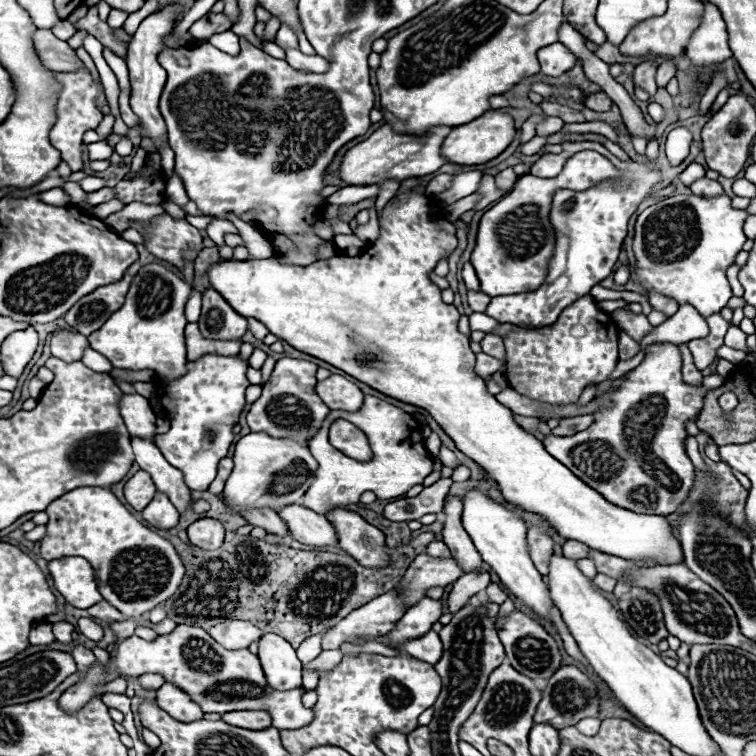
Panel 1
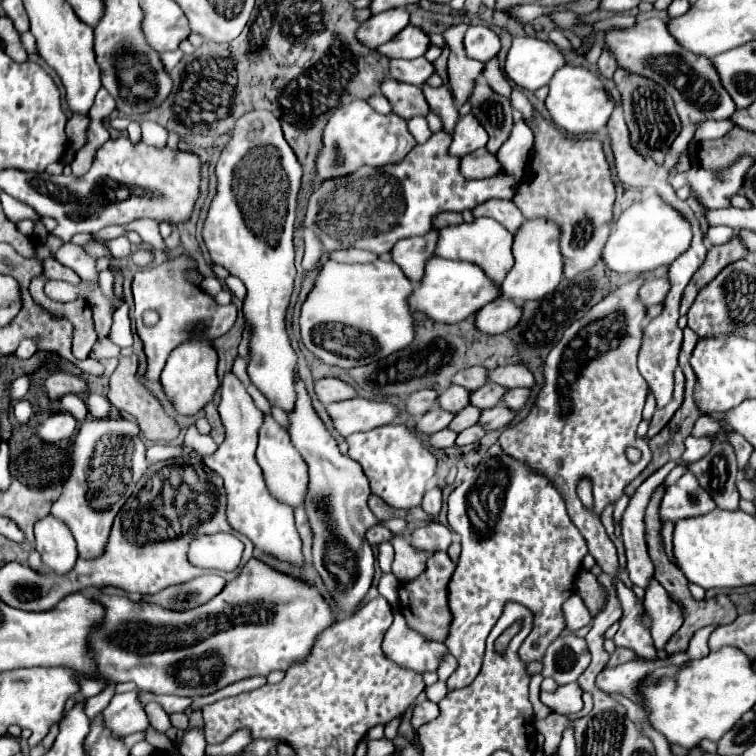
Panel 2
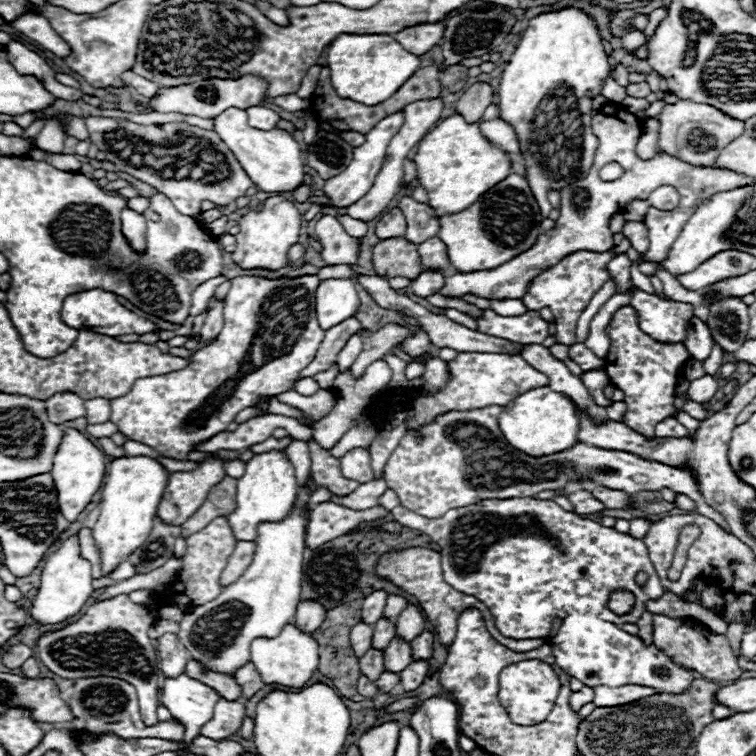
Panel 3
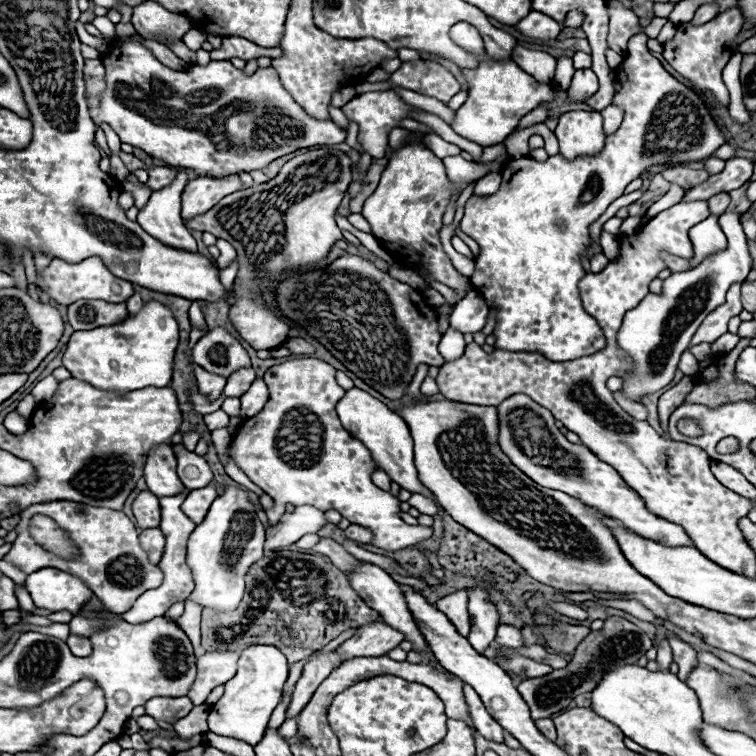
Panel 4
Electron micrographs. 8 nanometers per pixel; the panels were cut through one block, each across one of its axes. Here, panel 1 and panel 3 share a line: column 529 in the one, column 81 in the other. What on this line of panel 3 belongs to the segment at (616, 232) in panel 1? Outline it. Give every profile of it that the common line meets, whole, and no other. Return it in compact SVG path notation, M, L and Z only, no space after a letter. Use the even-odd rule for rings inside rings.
M86 290L86 292L76 292L76 294L70 294L64 304L62 304L62 310L60 310L60 316L62 316L62 322L72 326L72 328L92 328L94 332L100 332L100 334L106 334L106 336L122 336L122 334L148 334L148 332L156 332L158 326L142 316L136 316L134 312L130 312L128 308L124 308L120 302L118 302L118 296L112 294L112 292L104 292L104 290Z

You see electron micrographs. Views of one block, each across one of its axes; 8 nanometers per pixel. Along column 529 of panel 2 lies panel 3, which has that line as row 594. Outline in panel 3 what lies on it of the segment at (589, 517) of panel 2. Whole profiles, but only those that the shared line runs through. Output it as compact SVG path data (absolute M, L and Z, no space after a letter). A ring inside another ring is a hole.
M406 548L406 550L400 550L396 554L386 554L380 558L378 562L378 568L376 572L380 576L386 576L390 578L396 586L400 586L402 590L414 594L418 600L420 600L420 606L426 614L426 618L432 622L434 630L436 630L436 636L440 638L442 644L450 646L452 644L452 638L456 634L456 622L458 622L458 616L468 610L468 606L472 608L478 608L482 614L484 614L484 622L488 626L488 632L504 646L508 646L510 650L536 650L540 648L542 644L546 644L546 640L542 638L526 638L526 640L512 640L512 638L506 638L498 632L498 628L494 626L494 618L490 614L490 610L480 602L476 600L474 596L468 596L468 594L462 594L458 590L454 590L450 584L444 582L444 576L442 576L442 566L440 566L440 552L434 552L434 550L428 550L428 548Z

